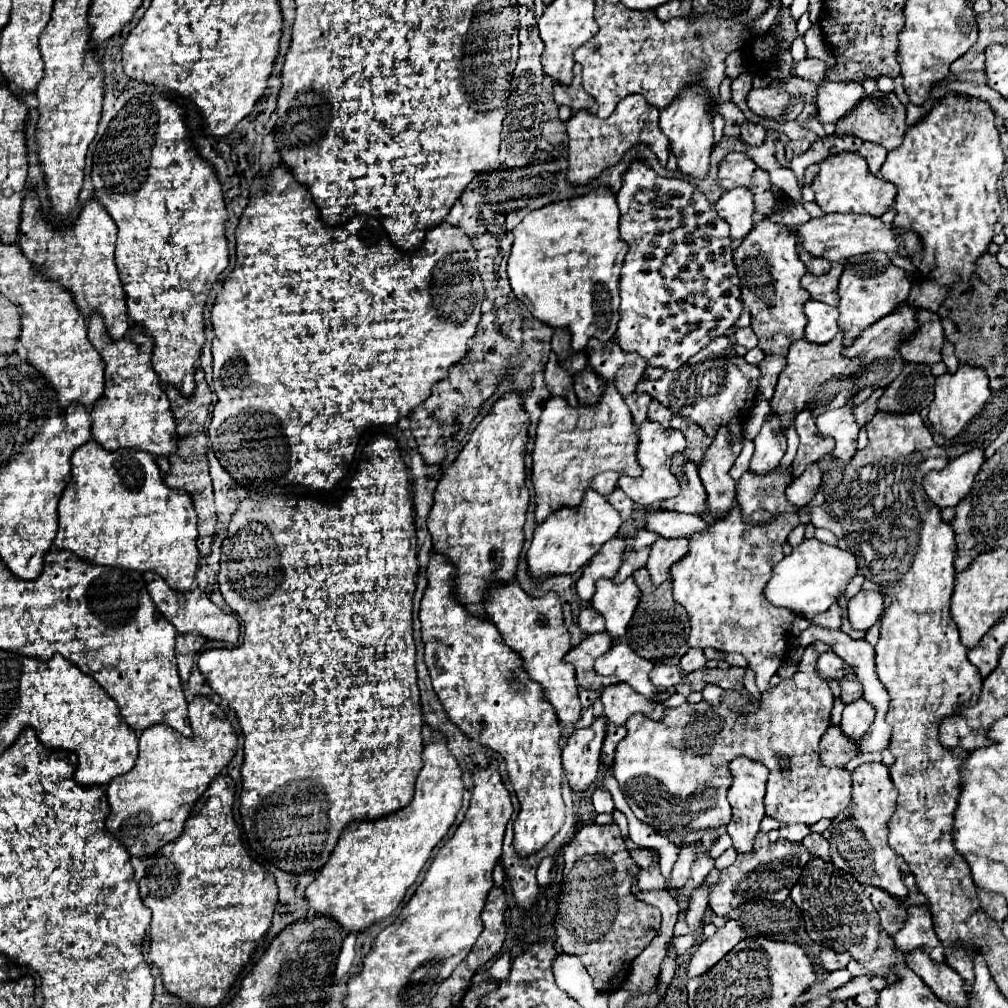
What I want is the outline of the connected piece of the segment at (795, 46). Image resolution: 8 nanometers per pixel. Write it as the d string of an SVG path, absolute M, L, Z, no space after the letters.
M800 34L797 35L797 38L795 38L793 44L791 45L791 55L794 63L807 56L806 46L803 42L802 35Z

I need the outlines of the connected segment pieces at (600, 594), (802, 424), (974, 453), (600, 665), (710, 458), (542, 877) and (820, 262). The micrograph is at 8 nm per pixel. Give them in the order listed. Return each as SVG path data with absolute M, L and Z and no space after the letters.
M629 576L625 584L615 584L611 578L601 578L597 582L597 592L591 600L591 606L601 616L605 616L607 634L611 638L619 638L625 634L625 628L639 600L641 600L641 590L635 584L633 576Z
M803 408L797 414L795 426L797 426L797 434L801 442L799 442L797 456L793 460L793 474L799 476L807 468L807 464L817 462L823 454L833 450L833 438L821 436L821 432L817 432L815 416L809 408Z
M973 448L951 460L943 470L929 472L923 478L923 488L939 508L957 506L973 486L979 468L985 464L985 448Z
M615 644L605 656L595 660L595 670L603 676L617 676L621 682L627 682L645 698L653 698L659 688L653 686L649 674L655 668L651 660L637 656L627 644Z
M729 430L717 432L699 464L699 476L707 490L707 514L711 518L723 516L735 502L735 480L729 470L741 454L743 440L743 436L731 438Z
M545 856L543 860L541 860L541 864L539 864L539 868L537 868L537 880L539 880L539 886L541 886L541 890L545 888L545 886L549 886L549 872L551 872L551 862L553 862L553 856Z
M805 248L799 250L799 256L801 256L801 260L805 262L805 266L809 268L811 274L825 274L825 272L831 268L831 262L829 262L829 260L825 260L825 258L815 258L813 254L805 252Z

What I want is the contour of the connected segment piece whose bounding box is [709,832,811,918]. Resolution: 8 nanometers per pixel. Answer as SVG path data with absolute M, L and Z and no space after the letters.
M759 832L755 838L753 850L747 854L739 854L737 860L733 862L733 866L729 866L721 872L719 884L709 894L711 910L717 916L725 918L733 908L737 908L739 904L753 900L753 898L783 902L789 896L793 884L797 882L797 878L801 874L801 868L807 864L809 858L811 858L811 854L803 844L789 844L789 840L785 840L785 838L779 838L777 842L769 842L767 834Z

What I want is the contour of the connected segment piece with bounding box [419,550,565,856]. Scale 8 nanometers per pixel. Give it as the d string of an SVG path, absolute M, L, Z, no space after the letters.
M431 550L429 566L427 566L427 590L421 598L421 636L425 642L425 664L429 668L433 688L449 716L469 738L477 740L479 744L499 752L505 758L509 780L515 788L517 800L521 804L519 816L515 820L515 848L521 856L529 856L543 848L563 826L565 818L565 804L561 800L561 782L563 782L563 766L561 766L561 722L557 720L555 710L551 708L549 700L543 698L543 688L539 682L531 680L525 662L517 652L513 652L497 626L489 618L469 616L467 608L455 596L455 578L457 568L455 564L445 558L441 552Z

